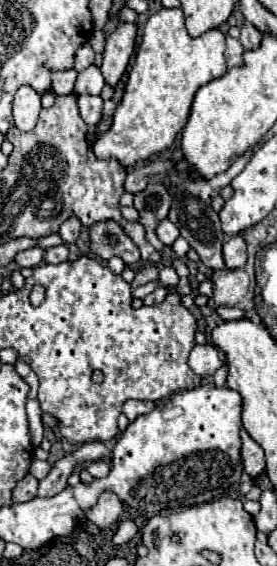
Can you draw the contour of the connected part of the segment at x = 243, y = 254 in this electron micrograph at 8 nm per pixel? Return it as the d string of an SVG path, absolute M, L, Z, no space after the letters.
M241 235L231 237L223 245L223 257L225 257L225 265L229 269L239 269L239 267L245 265L245 261L247 261L247 245L245 245Z

